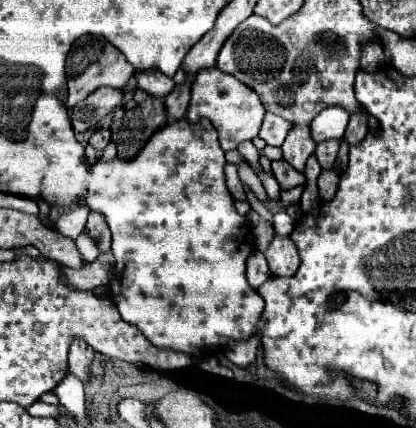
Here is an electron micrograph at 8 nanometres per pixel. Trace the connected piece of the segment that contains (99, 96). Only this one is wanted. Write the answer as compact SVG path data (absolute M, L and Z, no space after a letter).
M98 88L72 108L72 126L76 132L86 132L98 126L98 122L122 104L122 92L114 88Z

